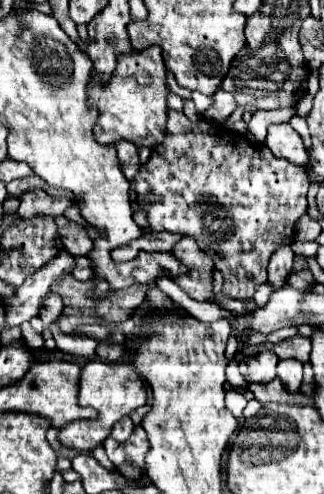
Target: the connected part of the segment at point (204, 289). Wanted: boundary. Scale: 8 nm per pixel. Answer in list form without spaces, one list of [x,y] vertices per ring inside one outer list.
[[[184,236],[178,246],[174,246],[172,254],[190,268],[188,274],[178,276],[174,282],[192,298],[198,302],[216,302],[216,296],[212,292],[212,272],[214,262],[210,260],[210,254],[198,248],[194,238]]]

